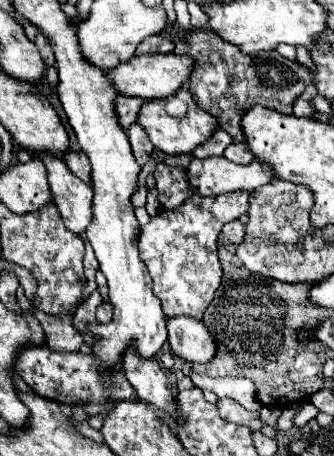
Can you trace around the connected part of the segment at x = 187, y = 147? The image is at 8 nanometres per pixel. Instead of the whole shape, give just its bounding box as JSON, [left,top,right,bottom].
[137,84,219,154]

